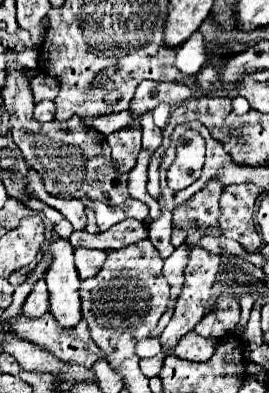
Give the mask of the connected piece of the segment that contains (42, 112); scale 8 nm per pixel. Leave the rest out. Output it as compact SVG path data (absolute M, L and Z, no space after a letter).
M42 100L36 104L34 108L34 116L38 122L48 122L54 120L54 112L56 112L56 104L52 100Z

